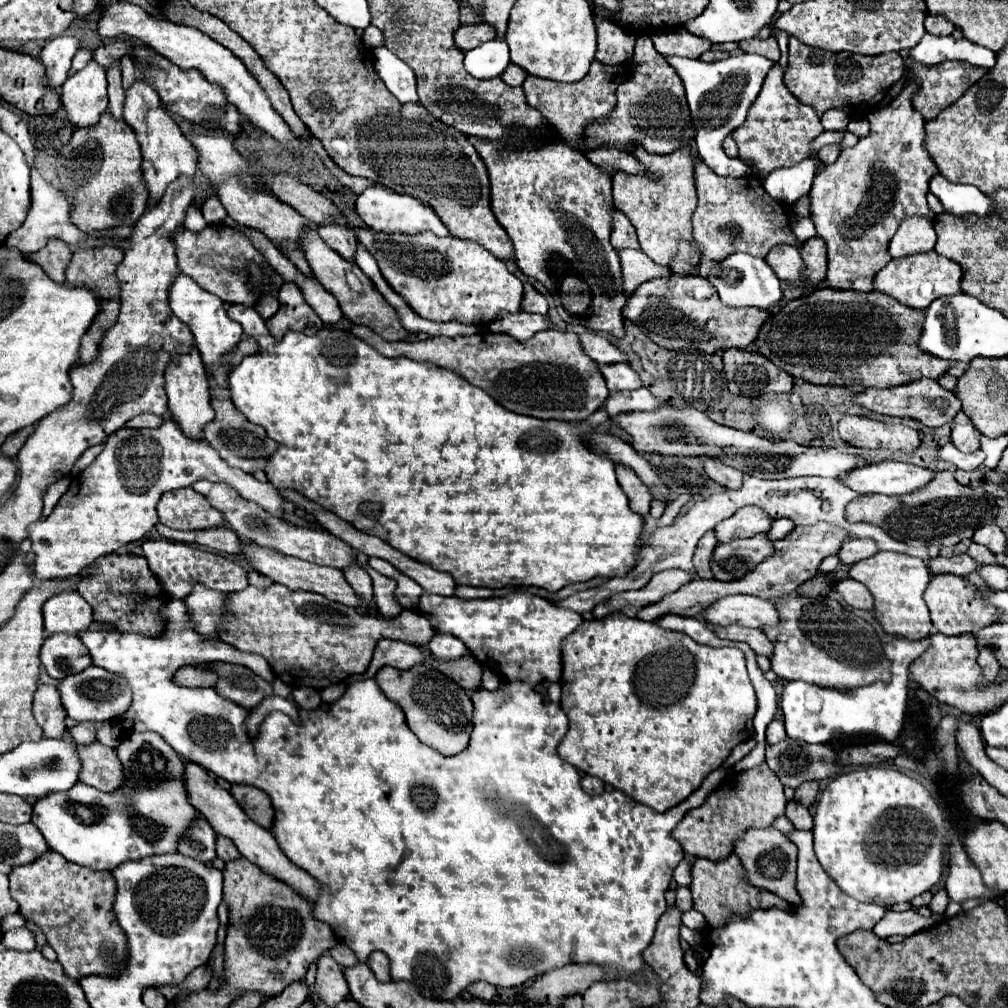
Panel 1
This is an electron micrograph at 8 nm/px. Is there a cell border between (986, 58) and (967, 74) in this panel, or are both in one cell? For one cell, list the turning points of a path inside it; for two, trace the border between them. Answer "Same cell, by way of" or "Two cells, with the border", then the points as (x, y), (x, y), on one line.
Two cells, with the border (908, 62), (918, 63), (923, 67), (932, 67), (942, 62), (957, 60), (987, 69)

